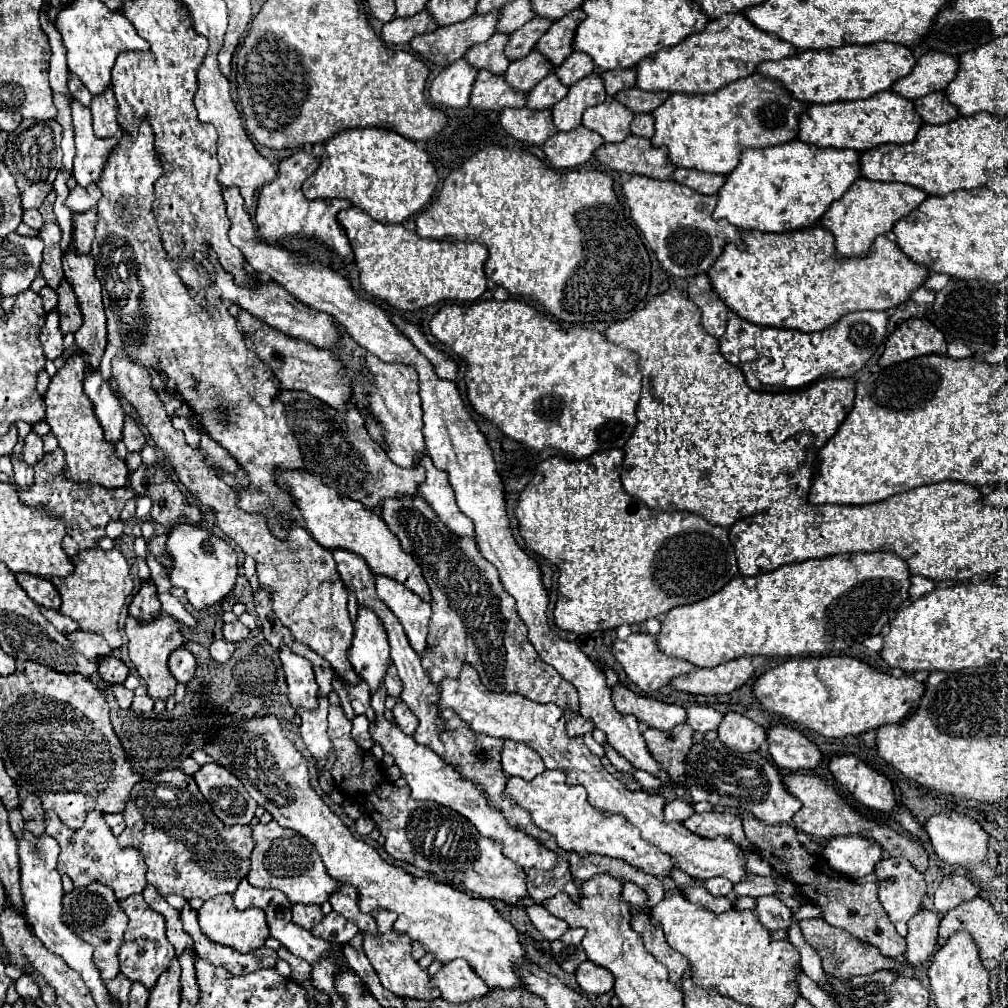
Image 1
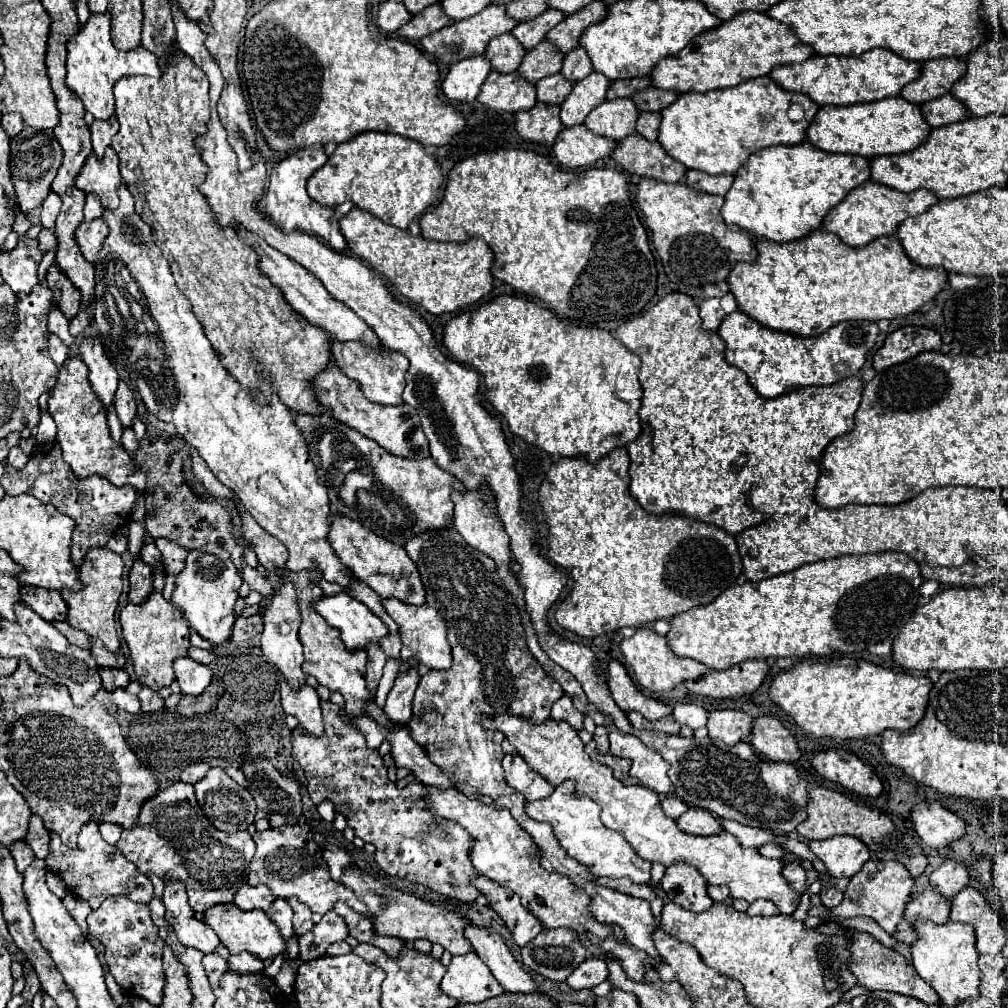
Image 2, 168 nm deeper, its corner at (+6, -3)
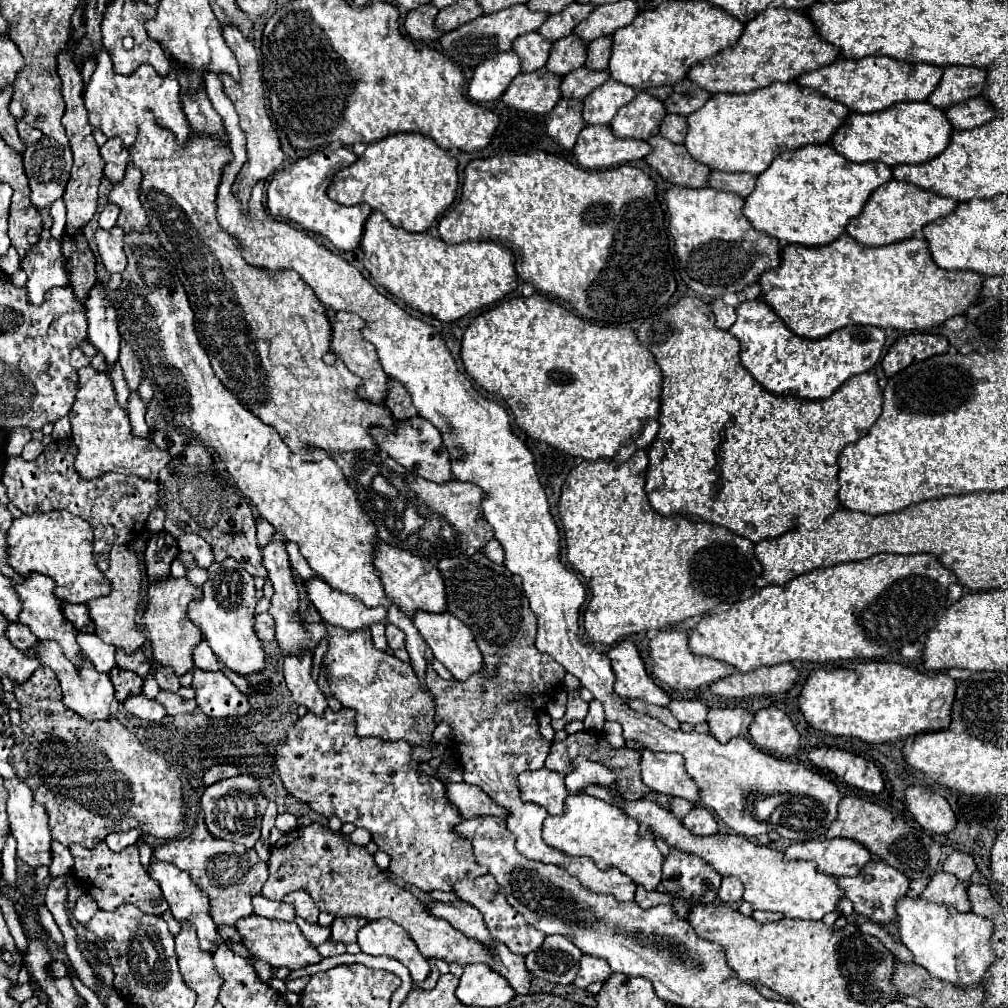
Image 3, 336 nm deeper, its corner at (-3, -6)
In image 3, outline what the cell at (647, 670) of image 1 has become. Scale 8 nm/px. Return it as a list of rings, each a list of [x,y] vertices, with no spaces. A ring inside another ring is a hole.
[[[660,630],[658,636],[654,640],[650,640],[648,656],[652,662],[652,676],[658,682],[664,682],[672,690],[694,690],[702,684],[716,682],[716,680],[726,678],[728,674],[734,672],[734,666],[730,666],[730,664],[722,664],[720,660],[712,660],[712,658],[692,654],[688,648],[686,632],[682,632],[682,630],[670,630],[670,632]]]

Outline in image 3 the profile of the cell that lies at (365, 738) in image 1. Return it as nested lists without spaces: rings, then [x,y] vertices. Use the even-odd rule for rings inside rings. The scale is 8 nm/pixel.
[[[484,552],[466,558],[442,558],[436,568],[444,578],[448,612],[470,626],[484,656],[484,668],[472,674],[466,682],[444,680],[432,666],[428,666],[426,672],[426,686],[434,698],[436,726],[446,722],[452,728],[452,740],[460,754],[464,782],[478,786],[498,802],[498,806],[508,810],[504,822],[516,836],[516,848],[522,856],[562,866],[586,888],[600,894],[612,894],[618,902],[634,901],[636,884],[620,870],[600,870],[590,862],[590,858],[570,858],[544,844],[542,822],[548,812],[534,802],[520,800],[518,796],[516,776],[524,770],[542,768],[548,756],[550,742],[546,742],[538,730],[540,712],[548,706],[550,692],[558,688],[566,674],[552,656],[544,656],[534,644],[536,618],[530,610],[520,578],[514,576],[512,584],[510,570],[506,570],[504,564],[494,564]]]

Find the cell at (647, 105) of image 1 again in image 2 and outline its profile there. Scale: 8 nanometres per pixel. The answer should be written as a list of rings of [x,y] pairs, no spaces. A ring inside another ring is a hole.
[[[649,87],[641,93],[635,93],[633,101],[637,101],[641,111],[663,111],[665,107],[673,105],[673,101],[677,101],[677,97],[679,97],[677,91],[665,91],[665,89]]]

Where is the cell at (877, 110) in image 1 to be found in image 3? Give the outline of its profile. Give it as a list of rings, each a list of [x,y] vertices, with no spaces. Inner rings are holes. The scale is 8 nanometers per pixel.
[[[900,102],[882,112],[850,112],[842,126],[832,134],[830,144],[850,162],[884,162],[888,166],[920,164],[936,158],[946,148],[952,130],[952,124],[940,108],[928,102]]]

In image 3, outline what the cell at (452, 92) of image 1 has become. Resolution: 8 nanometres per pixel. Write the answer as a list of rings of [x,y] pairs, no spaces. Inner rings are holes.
[[[512,50],[486,60],[484,64],[474,68],[474,74],[466,88],[468,98],[478,104],[498,100],[518,72],[520,72],[518,56]]]

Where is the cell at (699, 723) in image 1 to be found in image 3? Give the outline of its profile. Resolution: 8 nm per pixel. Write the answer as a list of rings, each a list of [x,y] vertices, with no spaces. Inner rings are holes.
[[[672,700],[672,702],[668,704],[668,708],[670,708],[670,712],[672,712],[680,722],[688,722],[688,724],[692,724],[692,726],[706,722],[708,708],[706,708],[702,702],[696,702],[696,700]]]

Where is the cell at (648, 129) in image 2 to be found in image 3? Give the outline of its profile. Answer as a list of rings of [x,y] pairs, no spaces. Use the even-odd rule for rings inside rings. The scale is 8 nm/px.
[[[666,114],[666,118],[660,122],[660,136],[674,144],[682,144],[686,136],[686,118],[678,114]]]

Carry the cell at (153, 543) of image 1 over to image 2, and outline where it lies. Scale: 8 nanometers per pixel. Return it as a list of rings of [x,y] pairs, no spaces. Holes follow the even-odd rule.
[[[155,539],[155,545],[163,553],[163,567],[165,567],[165,571],[171,573],[171,575],[181,573],[183,567],[185,567],[185,559],[187,559],[189,549],[181,547],[181,545],[177,545],[175,541],[169,541],[169,539]]]

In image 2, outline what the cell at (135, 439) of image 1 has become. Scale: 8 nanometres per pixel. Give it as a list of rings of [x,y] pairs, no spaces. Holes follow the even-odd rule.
[[[119,379],[119,387],[115,391],[113,403],[115,403],[117,415],[119,415],[121,423],[123,423],[123,427],[129,427],[133,417],[135,417],[135,413],[137,413],[137,401],[135,401],[133,389],[123,379]]]

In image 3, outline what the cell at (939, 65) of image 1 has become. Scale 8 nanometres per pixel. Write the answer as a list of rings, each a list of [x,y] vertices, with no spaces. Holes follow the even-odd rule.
[[[946,66],[936,90],[928,96],[928,102],[940,110],[952,104],[980,96],[986,82],[986,72],[974,66]]]

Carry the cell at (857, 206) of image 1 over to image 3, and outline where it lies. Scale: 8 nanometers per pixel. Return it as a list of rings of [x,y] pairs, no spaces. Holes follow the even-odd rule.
[[[890,180],[872,192],[872,196],[866,200],[860,216],[850,220],[846,232],[864,246],[882,246],[882,244],[900,242],[900,240],[912,238],[918,230],[922,230],[926,224],[934,222],[936,218],[950,214],[956,208],[956,204],[958,202],[954,202],[950,198],[936,196],[936,194],[920,190],[912,184]]]

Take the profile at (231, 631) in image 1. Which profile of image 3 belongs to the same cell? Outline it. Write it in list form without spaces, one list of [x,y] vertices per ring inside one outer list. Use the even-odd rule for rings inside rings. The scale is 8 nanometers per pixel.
[[[268,612],[258,614],[254,618],[254,634],[258,636],[258,640],[262,644],[268,644],[268,642],[274,640],[274,620],[272,620],[272,616]]]

